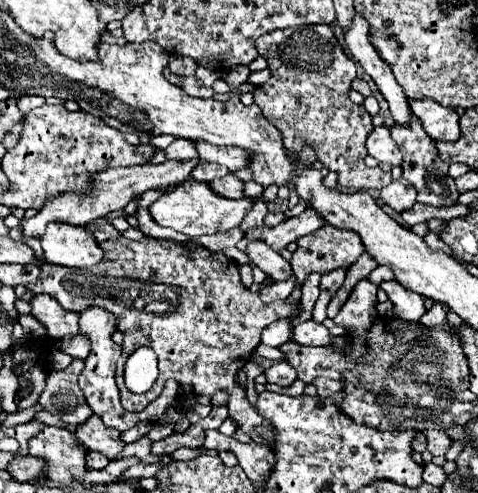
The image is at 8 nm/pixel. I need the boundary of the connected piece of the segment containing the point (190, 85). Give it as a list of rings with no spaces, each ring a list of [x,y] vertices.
[[[168,67],[163,71],[164,77],[173,85],[182,88],[188,95],[200,98],[212,98],[212,88],[201,85],[195,75],[181,77],[173,75]]]

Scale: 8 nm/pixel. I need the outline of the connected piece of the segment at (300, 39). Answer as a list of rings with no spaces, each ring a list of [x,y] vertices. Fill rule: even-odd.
[[[329,25],[277,29],[259,37],[255,49],[267,59],[271,79],[253,91],[253,99],[261,107],[263,117],[281,131],[287,149],[301,151],[305,143],[311,145],[317,159],[339,175],[343,189],[367,191],[387,187],[391,173],[371,169],[363,163],[367,157],[365,141],[373,131],[373,123],[367,109],[357,107],[349,99],[357,67],[339,47],[333,29]]]

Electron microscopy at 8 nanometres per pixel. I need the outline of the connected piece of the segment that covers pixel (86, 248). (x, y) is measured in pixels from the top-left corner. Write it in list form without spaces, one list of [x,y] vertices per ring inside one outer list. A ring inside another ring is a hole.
[[[51,223],[51,225],[47,225],[41,245],[45,251],[45,261],[55,263],[55,265],[63,265],[63,267],[93,267],[95,263],[99,263],[103,259],[103,251],[87,227]]]

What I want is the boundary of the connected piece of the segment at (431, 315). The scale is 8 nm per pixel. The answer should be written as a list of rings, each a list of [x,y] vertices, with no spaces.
[[[433,303],[431,309],[425,311],[425,315],[419,319],[425,327],[433,327],[433,325],[439,325],[445,321],[445,315],[447,315],[447,307],[443,303]]]

